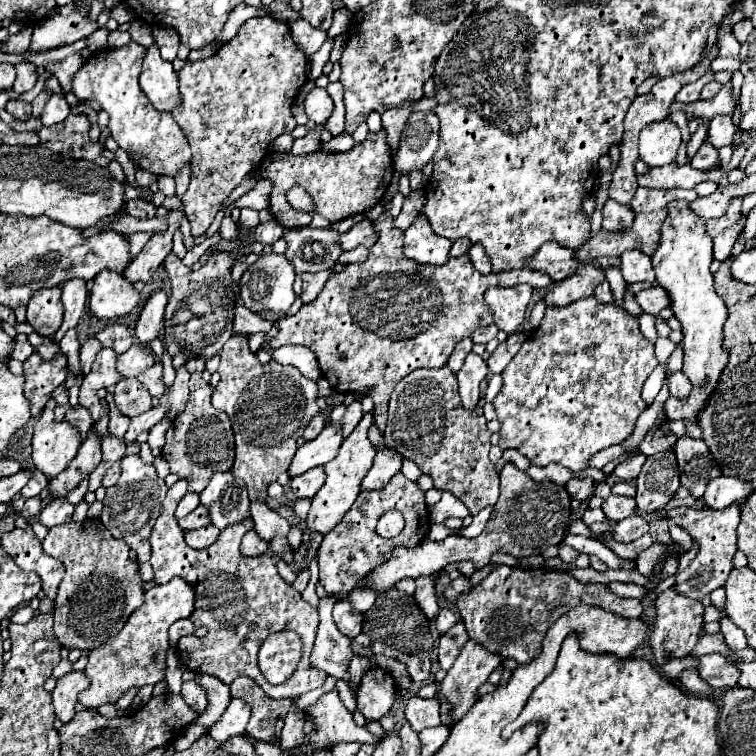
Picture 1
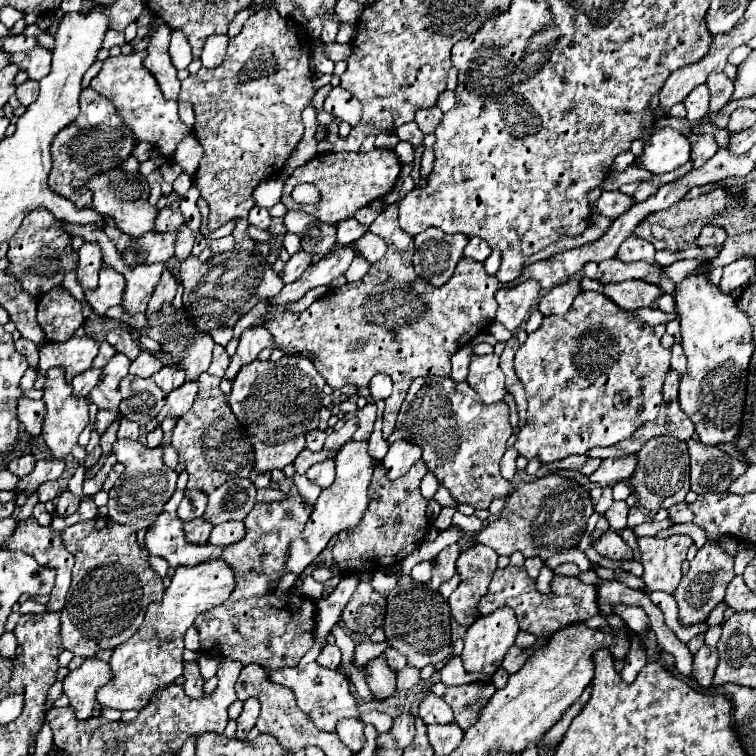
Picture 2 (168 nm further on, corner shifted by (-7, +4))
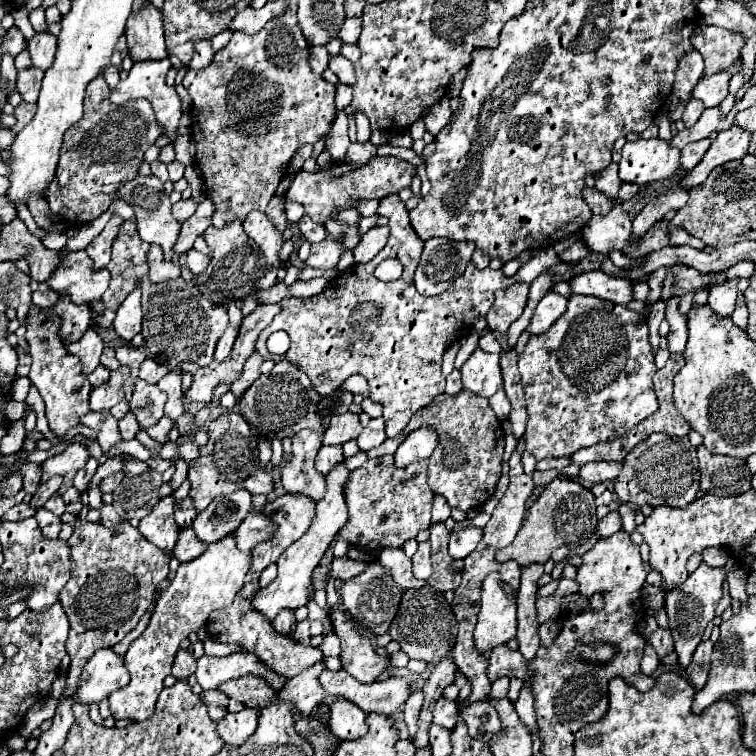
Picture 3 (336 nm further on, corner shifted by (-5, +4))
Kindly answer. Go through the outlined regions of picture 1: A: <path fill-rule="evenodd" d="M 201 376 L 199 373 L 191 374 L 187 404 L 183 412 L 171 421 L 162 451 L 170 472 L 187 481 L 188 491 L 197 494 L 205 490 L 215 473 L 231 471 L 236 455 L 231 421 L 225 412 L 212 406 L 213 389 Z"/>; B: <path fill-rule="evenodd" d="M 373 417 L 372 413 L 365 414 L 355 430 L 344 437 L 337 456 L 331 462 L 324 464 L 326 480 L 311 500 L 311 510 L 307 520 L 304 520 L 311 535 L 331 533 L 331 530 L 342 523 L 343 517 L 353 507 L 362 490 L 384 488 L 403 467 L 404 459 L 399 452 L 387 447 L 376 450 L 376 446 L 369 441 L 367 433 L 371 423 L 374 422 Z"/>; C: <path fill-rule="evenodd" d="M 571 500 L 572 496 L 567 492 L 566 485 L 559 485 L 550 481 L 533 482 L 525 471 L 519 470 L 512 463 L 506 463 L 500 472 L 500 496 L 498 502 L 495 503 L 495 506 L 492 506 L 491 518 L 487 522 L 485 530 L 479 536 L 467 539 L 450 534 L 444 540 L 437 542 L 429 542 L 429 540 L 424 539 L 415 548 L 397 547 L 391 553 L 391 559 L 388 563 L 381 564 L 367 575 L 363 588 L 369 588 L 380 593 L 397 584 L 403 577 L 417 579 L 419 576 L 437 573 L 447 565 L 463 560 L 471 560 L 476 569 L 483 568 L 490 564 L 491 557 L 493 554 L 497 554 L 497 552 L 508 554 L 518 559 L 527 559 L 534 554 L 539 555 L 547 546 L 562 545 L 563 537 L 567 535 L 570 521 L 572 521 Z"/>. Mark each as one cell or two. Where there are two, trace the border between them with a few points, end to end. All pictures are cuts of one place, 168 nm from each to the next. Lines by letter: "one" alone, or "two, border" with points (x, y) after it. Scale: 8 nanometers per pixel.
A: one
B: two, border (376, 450), (372, 466), (362, 479), (362, 489)
C: one

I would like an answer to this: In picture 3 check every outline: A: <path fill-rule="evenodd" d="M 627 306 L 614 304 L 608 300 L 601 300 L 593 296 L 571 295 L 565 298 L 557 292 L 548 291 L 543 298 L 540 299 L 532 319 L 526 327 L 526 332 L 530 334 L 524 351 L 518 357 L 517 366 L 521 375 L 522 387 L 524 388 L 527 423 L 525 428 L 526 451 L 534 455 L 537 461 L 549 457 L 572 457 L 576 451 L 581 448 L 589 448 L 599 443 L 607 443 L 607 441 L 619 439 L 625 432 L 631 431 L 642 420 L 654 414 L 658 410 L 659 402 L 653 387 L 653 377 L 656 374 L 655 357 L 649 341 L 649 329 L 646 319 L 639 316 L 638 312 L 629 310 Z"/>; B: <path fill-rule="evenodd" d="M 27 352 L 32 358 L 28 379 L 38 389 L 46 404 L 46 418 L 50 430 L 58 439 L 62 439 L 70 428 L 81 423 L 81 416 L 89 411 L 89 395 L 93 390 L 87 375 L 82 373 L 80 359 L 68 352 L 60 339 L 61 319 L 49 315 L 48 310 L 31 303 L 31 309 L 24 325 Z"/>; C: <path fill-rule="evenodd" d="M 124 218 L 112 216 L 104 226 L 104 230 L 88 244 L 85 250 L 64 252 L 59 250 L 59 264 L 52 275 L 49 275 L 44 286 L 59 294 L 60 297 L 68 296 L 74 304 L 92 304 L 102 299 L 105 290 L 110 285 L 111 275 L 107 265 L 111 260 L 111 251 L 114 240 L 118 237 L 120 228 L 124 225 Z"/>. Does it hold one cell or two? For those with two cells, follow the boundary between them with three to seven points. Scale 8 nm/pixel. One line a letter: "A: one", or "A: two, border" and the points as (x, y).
A: two, border (567, 299), (563, 314), (542, 333), (530, 336)
B: one
C: two, border (85, 250), (94, 267), (106, 267)

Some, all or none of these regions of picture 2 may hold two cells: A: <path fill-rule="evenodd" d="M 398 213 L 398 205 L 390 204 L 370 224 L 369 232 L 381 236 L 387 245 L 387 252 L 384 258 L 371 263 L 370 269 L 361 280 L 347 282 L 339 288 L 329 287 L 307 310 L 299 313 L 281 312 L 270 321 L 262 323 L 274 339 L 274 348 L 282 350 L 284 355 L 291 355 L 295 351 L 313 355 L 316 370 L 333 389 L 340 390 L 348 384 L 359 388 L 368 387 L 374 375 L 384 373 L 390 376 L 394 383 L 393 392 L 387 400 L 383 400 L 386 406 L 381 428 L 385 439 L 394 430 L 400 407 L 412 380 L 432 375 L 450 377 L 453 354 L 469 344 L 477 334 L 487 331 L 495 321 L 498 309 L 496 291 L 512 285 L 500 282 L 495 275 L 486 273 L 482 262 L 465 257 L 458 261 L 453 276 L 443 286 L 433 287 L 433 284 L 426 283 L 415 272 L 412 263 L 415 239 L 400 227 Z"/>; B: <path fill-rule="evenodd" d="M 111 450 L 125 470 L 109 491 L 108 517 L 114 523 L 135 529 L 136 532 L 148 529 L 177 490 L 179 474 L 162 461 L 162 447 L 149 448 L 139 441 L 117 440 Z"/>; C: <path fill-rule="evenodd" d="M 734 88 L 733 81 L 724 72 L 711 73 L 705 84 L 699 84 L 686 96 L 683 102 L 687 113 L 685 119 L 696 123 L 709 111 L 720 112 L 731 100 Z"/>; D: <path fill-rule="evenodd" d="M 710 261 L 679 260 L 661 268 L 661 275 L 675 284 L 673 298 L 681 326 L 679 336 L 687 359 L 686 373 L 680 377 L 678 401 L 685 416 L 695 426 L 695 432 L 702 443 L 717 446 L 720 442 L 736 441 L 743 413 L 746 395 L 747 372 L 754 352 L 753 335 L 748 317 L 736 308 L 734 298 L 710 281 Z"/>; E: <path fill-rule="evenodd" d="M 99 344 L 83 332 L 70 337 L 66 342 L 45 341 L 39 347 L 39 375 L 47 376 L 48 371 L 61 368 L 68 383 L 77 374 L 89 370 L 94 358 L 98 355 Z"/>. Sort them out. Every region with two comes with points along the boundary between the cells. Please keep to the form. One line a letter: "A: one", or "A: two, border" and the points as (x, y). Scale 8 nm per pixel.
A: one
B: one
C: two, border (706, 83), (709, 93), (709, 110)
D: two, border (709, 261), (702, 261), (675, 285)
E: one

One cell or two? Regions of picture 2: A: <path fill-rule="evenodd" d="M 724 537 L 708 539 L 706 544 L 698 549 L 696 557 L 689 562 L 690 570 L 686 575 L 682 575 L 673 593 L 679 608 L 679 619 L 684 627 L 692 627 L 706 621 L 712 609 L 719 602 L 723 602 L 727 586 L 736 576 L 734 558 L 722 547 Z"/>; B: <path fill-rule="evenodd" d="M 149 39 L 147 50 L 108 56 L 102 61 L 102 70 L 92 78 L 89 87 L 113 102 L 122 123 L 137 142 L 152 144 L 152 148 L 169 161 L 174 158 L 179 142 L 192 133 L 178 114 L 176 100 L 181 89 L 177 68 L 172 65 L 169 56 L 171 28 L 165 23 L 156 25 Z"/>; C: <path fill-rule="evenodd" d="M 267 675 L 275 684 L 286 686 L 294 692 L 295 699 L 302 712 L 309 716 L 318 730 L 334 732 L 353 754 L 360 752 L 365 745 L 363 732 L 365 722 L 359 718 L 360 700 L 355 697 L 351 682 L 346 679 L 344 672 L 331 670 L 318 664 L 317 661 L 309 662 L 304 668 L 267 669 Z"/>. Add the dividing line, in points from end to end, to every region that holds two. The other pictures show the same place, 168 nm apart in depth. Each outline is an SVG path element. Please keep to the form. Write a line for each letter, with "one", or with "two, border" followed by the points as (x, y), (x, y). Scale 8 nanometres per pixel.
A: one
B: two, border (147, 50), (142, 61), (143, 66), (154, 77), (161, 93), (168, 99), (175, 101)
C: two, border (358, 718), (341, 719), (335, 726), (335, 732)

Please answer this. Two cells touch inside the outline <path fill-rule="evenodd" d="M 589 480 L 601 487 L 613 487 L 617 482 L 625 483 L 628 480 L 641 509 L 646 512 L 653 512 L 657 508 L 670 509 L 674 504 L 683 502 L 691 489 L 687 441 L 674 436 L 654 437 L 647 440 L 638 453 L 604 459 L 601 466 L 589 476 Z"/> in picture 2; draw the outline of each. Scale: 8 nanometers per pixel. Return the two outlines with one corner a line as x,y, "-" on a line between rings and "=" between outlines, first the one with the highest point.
674,436
654,437
647,440
638,453
638,467
630,477
629,486
637,497
637,505
646,512
657,508
670,509
674,504
683,502
690,484
690,460
687,441
=
637,453
614,459
604,459
601,466
589,476
589,480
601,487
613,487
617,482
630,481
630,477
633,476
637,467

